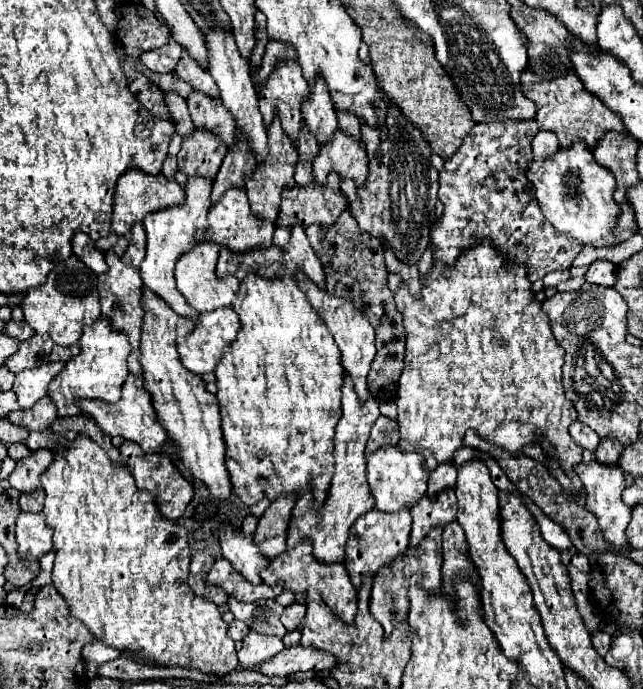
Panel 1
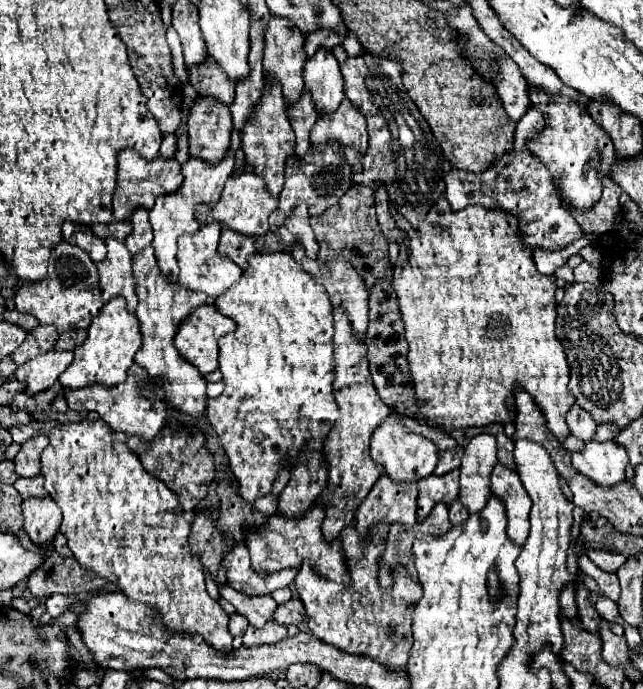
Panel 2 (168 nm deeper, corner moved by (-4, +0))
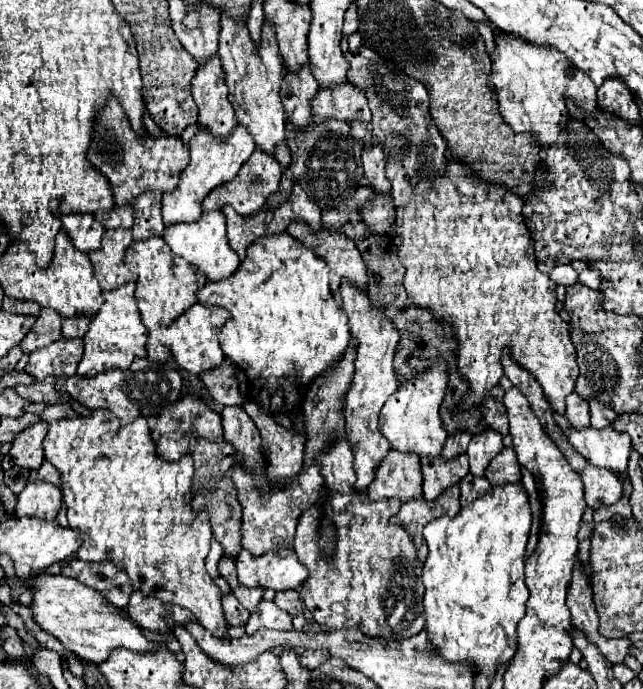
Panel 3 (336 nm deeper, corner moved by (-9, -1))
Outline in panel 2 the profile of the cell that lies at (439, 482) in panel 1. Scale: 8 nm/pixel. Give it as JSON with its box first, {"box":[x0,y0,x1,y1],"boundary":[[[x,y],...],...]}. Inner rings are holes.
{"box":[433,447,463,475],"boundary":[[[463,447],[445,451],[445,453],[441,455],[441,459],[439,459],[439,463],[437,463],[437,467],[435,467],[433,473],[435,473],[435,475],[445,475],[445,473],[457,469],[459,463],[461,463],[461,455],[463,455]]]}

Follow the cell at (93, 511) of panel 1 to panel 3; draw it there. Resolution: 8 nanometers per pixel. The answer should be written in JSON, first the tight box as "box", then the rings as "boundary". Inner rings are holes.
{"box":[42,410,228,636],"boundary":[[[92,410],[88,416],[50,422],[42,446],[46,460],[60,470],[60,488],[68,506],[68,524],[82,536],[82,548],[76,552],[78,558],[86,562],[112,560],[130,576],[140,592],[156,594],[162,602],[178,604],[194,612],[198,622],[214,636],[226,636],[228,624],[220,604],[220,590],[204,568],[212,540],[210,524],[206,512],[196,514],[192,510],[192,456],[186,454],[176,462],[162,460],[156,454],[156,444],[150,436],[146,418],[140,416],[130,424],[120,424],[118,416],[106,410]]]}

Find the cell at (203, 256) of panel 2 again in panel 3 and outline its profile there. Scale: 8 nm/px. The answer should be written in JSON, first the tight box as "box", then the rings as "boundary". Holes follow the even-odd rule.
{"box":[162,210,240,282],"boundary":[[[222,210],[204,212],[200,216],[200,220],[196,220],[194,224],[170,224],[170,228],[164,228],[162,238],[174,250],[174,254],[182,256],[192,266],[196,266],[200,272],[204,272],[210,282],[218,282],[218,280],[232,276],[240,264],[238,254],[228,244],[226,218],[224,218]]]}

